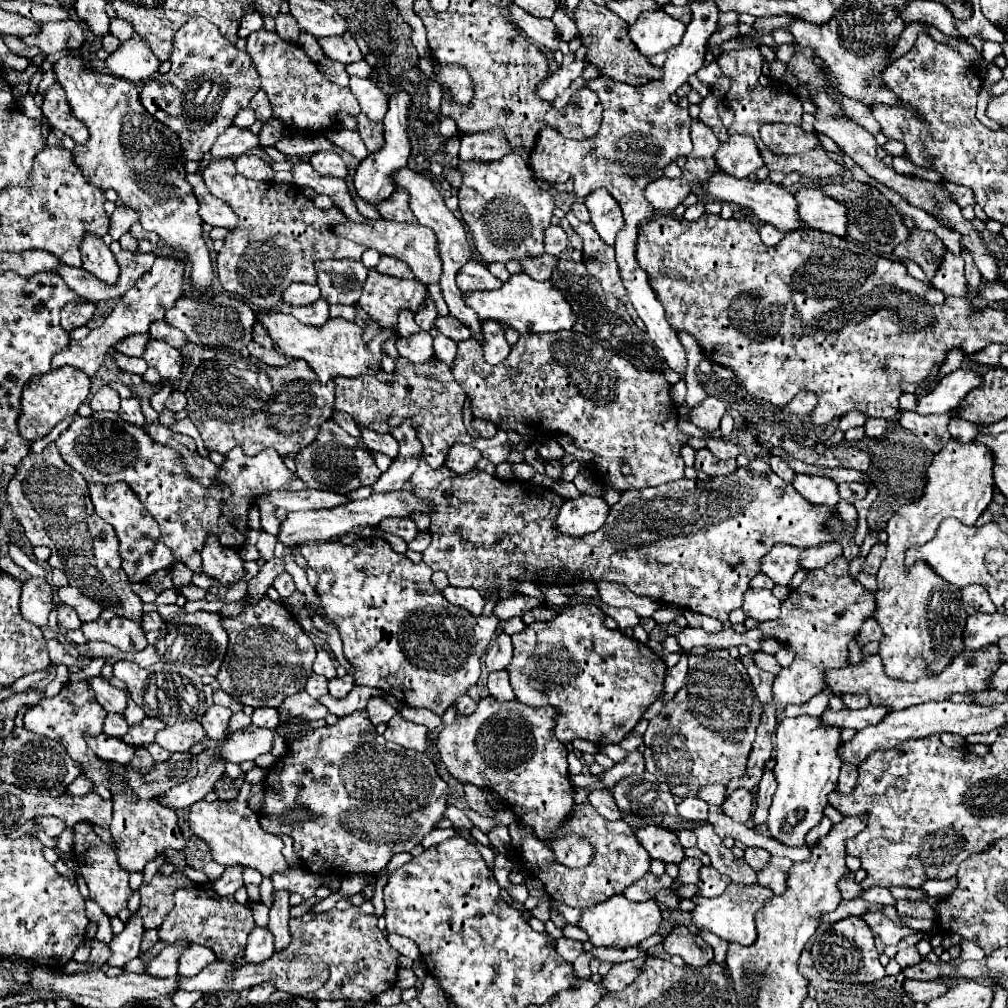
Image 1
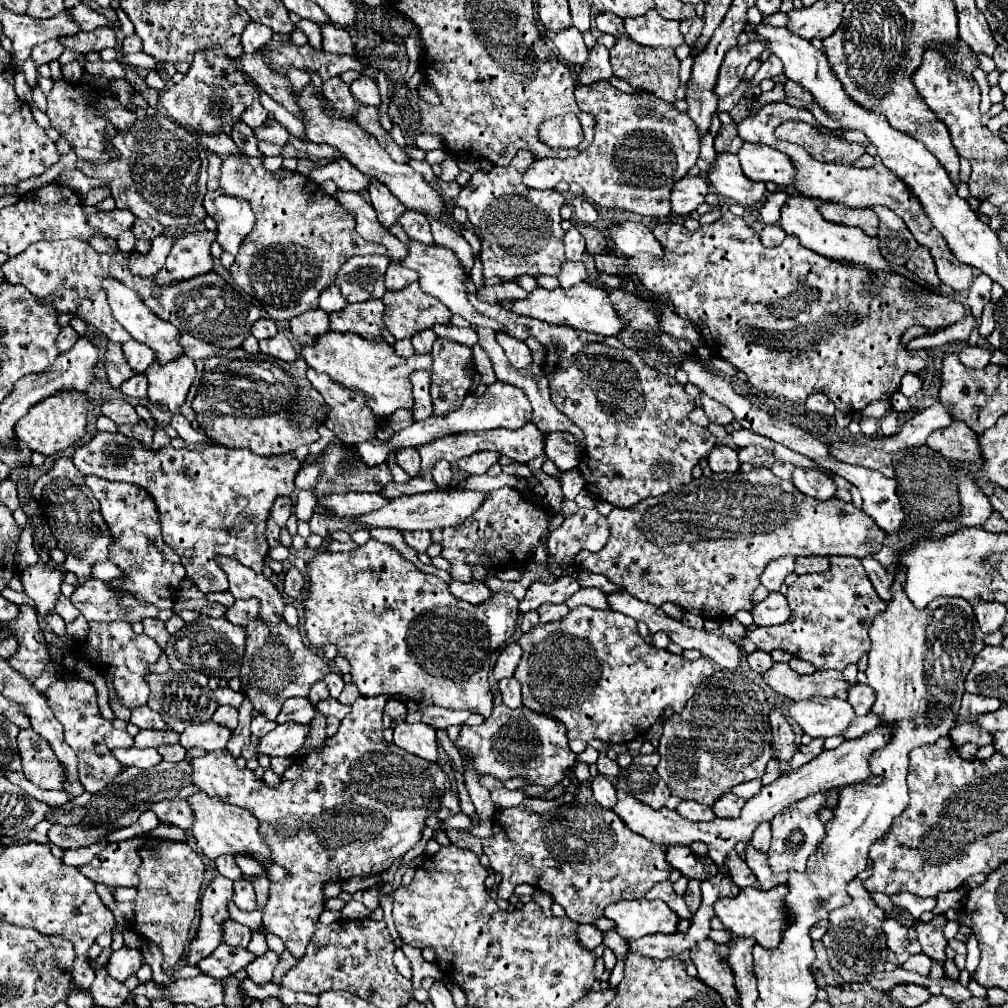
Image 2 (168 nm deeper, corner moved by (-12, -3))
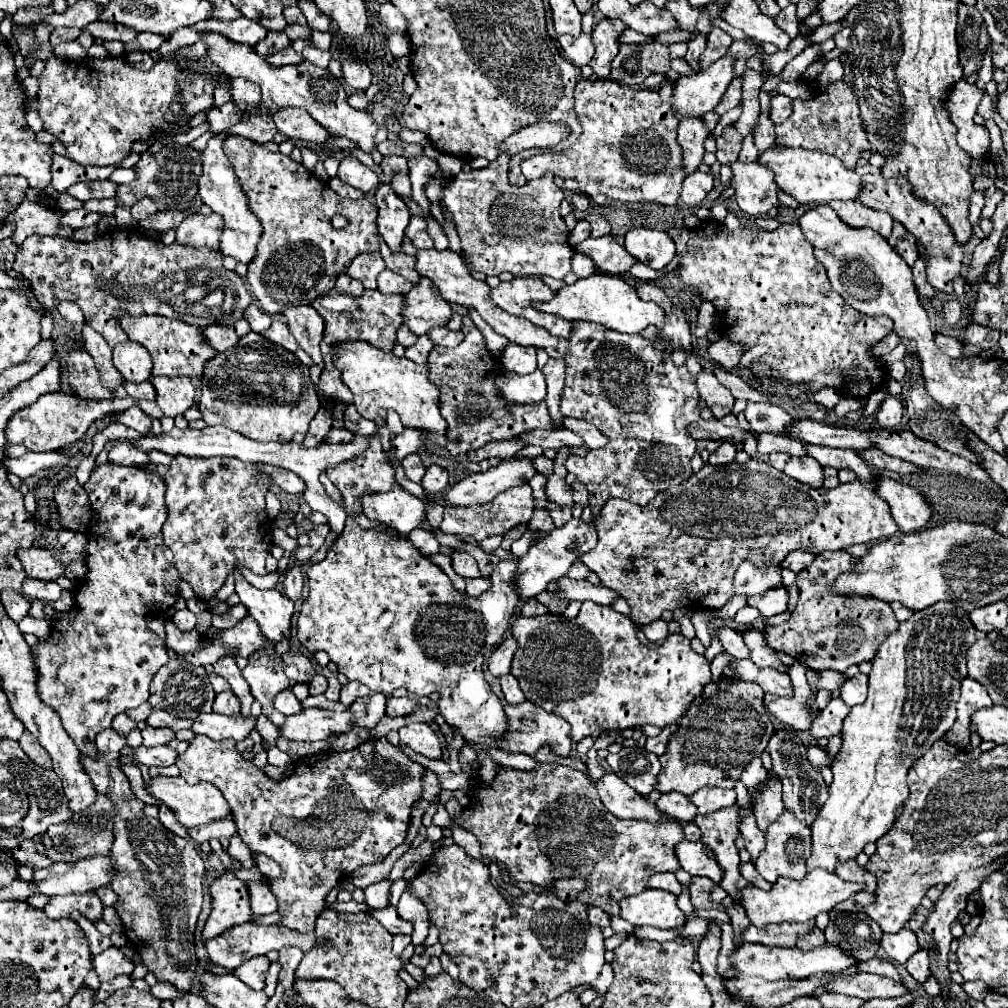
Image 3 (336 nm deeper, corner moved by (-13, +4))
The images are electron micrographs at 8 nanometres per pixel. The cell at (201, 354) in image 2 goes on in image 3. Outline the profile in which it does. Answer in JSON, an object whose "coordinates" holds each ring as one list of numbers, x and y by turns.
{"coordinates":[[224,325,206,327,206,329,202,329,202,335,204,335,204,343,218,353,234,347,236,341,238,341,234,327,224,327]]}

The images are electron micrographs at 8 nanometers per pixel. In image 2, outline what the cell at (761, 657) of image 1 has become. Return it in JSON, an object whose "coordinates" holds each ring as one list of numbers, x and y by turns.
{"coordinates":[[755,650,755,652,747,654,747,664,751,666,751,670,763,674,763,672,767,672,767,670,771,668,773,660,771,660,771,656,769,656,767,652,763,652,763,650]]}

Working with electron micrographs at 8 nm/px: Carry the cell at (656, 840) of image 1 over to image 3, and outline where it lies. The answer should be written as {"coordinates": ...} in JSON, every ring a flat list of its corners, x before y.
{"coordinates":[[680,841,676,845,676,857,680,861,680,867,688,871,690,875,702,875,710,877,712,881,720,883,722,871,716,863,716,857,712,855,712,849,704,843,690,843,690,841]]}

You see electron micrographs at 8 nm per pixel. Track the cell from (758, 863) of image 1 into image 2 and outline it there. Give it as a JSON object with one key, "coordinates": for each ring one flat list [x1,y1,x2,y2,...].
{"coordinates":[[761,822,751,838,751,844,761,850,761,852,767,852,769,844,771,844,771,824,769,822]]}

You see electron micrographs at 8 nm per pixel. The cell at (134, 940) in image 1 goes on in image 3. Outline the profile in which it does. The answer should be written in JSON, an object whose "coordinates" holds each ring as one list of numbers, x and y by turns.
{"coordinates":[[110,947,110,949,106,949,106,951,102,951,100,955,94,957,94,967,96,967,100,981,110,981,110,979,114,979,116,975,122,975,122,973,130,975,134,971,134,961,128,959,122,953,122,949]]}

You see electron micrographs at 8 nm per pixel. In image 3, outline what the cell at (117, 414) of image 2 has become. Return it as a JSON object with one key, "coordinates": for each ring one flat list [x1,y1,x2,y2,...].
{"coordinates":[[136,405,114,413,114,419,116,419,116,423,124,423,124,425,136,429,142,435,146,435,150,431,150,417]]}

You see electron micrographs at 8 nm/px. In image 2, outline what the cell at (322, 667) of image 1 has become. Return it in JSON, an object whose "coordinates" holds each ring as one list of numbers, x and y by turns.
{"coordinates":[[329,672,325,678,325,684,327,684,327,688,329,688,329,694,331,694,331,698,339,698,339,694,341,694,341,690,343,690,343,680,341,680,341,674,339,672]]}

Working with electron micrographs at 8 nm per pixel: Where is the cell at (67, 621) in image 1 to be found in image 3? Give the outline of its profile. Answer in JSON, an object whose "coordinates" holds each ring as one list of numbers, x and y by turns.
{"coordinates":[[24,579,22,583,22,593,32,597,32,599,40,599,40,601,58,601,62,595,62,587,58,583,44,583,38,579]]}

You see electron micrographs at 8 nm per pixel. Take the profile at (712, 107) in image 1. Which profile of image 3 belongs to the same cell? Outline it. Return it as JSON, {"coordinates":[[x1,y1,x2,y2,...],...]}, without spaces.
{"coordinates":[[734,125,724,127,722,135,716,139,716,145,718,145,716,157,718,157,718,161,724,163,724,165,736,161,740,149,742,149,742,141,744,141,744,137,736,131]]}

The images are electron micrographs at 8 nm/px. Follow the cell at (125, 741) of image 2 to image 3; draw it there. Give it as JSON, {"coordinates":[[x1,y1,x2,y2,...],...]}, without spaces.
{"coordinates":[[106,729,104,733,96,735,98,759,88,759,84,763,84,771,90,775,92,783,96,785,98,793,106,793,118,807,118,815,114,817,114,845,112,857,118,863,118,875,110,883,110,887,118,893,118,901,114,905,118,917,122,919,124,933,130,943,140,951,144,965,156,975,158,981,168,981,176,985,180,991,190,991,196,979,196,953,194,953,194,929,202,907,202,875,204,875,204,861,196,847,188,839,180,839,168,829,160,827,158,819,148,819,142,813,144,803,138,801,130,791,130,781,118,767,120,749,126,745,126,737,114,729]]}

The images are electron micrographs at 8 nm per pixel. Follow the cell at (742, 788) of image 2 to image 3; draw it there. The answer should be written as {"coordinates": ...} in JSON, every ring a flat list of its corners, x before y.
{"coordinates":[[754,759,754,761,742,771,740,781,746,785,748,791,754,791,766,777,768,777,768,771,764,769,762,761,760,761,760,759]]}

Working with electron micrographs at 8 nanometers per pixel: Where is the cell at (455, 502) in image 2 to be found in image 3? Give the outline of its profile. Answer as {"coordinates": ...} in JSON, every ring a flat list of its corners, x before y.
{"coordinates":[[508,459,488,471,466,475,444,493,448,507,468,507,492,501,498,493,528,483,536,475,530,459]]}

